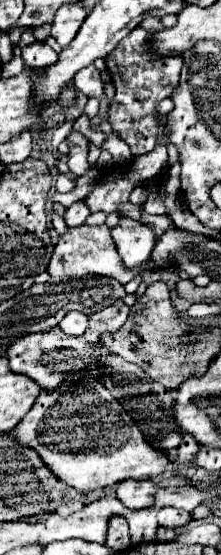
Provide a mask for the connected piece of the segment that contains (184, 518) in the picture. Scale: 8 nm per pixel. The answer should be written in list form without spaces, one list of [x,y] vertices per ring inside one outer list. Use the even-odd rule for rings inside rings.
[[[167,507],[158,511],[158,523],[162,527],[178,527],[178,525],[186,525],[192,519],[192,515],[186,511]]]

